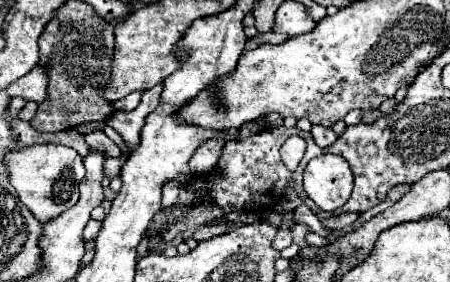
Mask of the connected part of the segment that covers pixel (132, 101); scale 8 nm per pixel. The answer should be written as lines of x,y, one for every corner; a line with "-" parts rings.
131,93
129,97
123,97
121,101
115,101
113,107
115,111
133,111
141,101
141,93

